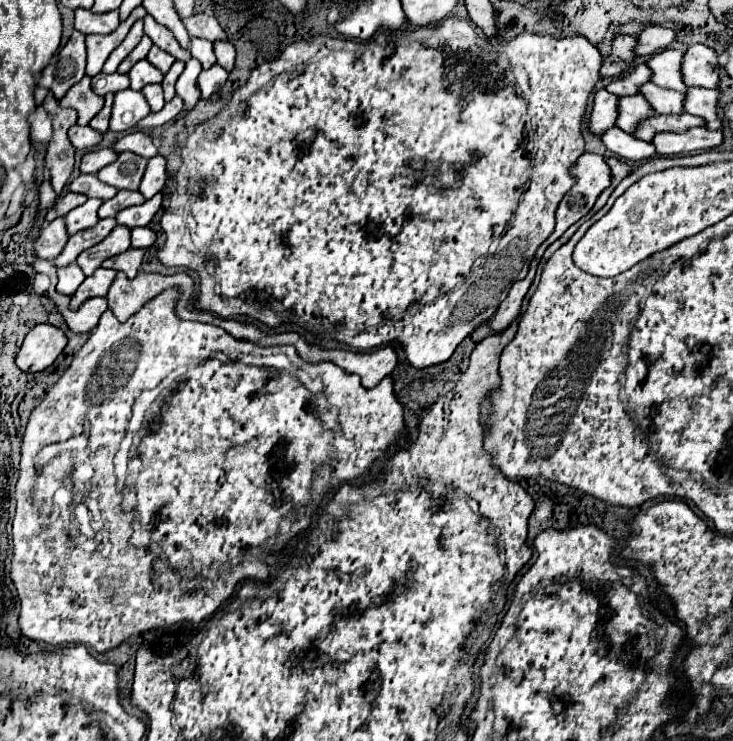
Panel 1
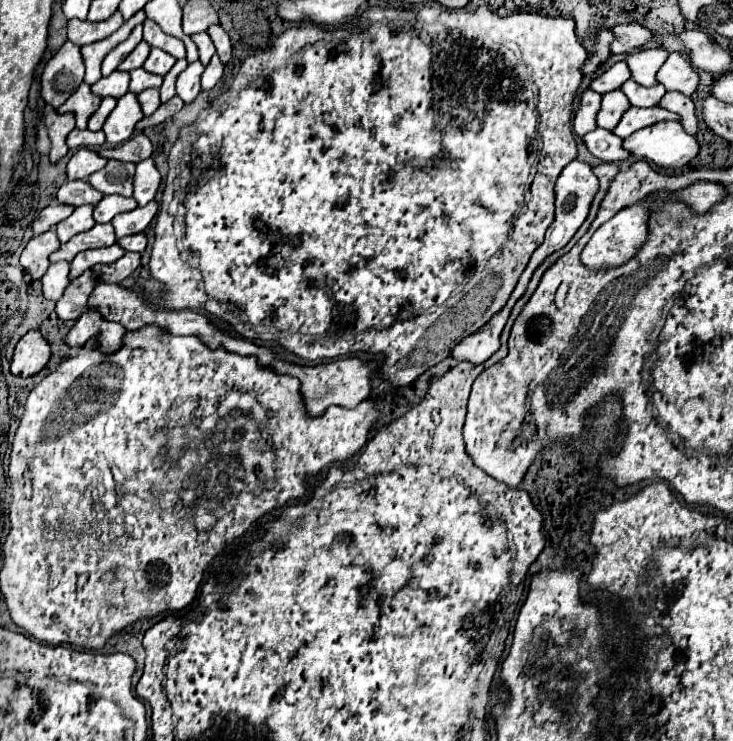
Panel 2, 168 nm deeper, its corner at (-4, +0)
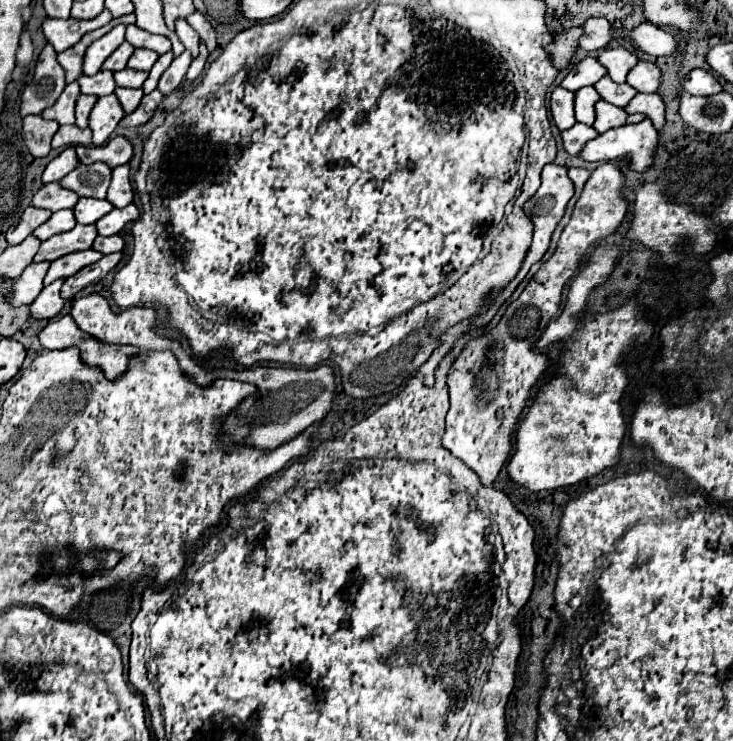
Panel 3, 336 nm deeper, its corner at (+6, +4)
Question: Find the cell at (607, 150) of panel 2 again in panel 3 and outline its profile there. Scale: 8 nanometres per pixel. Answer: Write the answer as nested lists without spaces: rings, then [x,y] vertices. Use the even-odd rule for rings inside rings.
[[[576,123],[568,131],[562,131],[562,141],[568,155],[580,155],[580,149],[584,149],[584,145],[596,137],[598,137],[598,131],[584,123]]]

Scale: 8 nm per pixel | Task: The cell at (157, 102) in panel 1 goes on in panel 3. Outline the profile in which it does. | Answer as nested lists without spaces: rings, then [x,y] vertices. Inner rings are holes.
[[[116,87],[114,93],[116,93],[116,97],[118,97],[118,101],[122,103],[122,107],[124,107],[126,113],[132,113],[132,111],[140,105],[140,101],[142,101],[142,97],[144,97],[144,91],[142,91],[142,89]]]

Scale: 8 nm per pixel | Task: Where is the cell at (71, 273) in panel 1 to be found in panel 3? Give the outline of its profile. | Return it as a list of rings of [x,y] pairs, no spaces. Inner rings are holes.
[[[48,261],[28,265],[28,269],[16,279],[10,301],[12,301],[14,305],[32,303],[32,301],[40,295],[40,291],[44,289],[44,277],[46,277],[46,273],[48,273],[48,267],[50,267]]]

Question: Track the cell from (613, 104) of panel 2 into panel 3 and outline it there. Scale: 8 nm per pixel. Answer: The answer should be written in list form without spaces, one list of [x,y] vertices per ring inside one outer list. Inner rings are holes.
[[[584,87],[576,93],[576,101],[574,101],[574,109],[576,109],[576,121],[592,125],[596,111],[594,105],[600,101],[600,93],[594,87]]]

